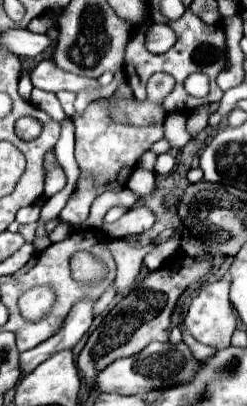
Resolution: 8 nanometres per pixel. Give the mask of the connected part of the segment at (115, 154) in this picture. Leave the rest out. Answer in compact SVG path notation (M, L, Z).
M58 93L58 99L62 103L62 109L66 113L66 117L70 117L74 121L76 127L76 163L80 167L80 177L76 181L74 193L70 195L66 207L60 211L60 219L66 223L74 223L80 225L86 221L88 211L92 201L106 191L122 191L128 183L130 173L134 171L134 167L138 165L140 157L156 143L164 137L164 125L150 125L150 127L130 127L128 123L118 123L112 115L110 115L110 107L112 107L112 99L100 99L100 101L92 101L86 111L76 113L74 109L74 93Z

